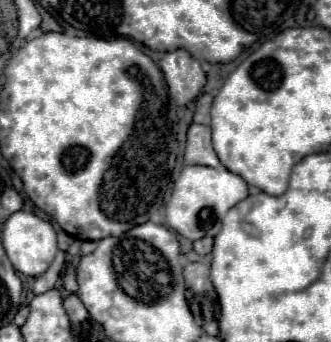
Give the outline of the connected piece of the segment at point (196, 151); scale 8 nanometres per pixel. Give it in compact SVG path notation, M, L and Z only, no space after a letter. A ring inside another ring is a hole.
M193 123L187 131L187 147L185 147L185 163L187 165L209 165L219 169L221 161L211 145L211 127Z

